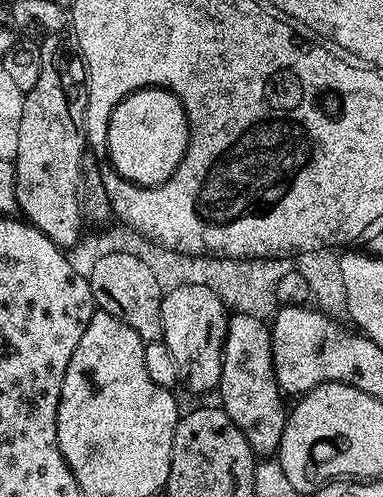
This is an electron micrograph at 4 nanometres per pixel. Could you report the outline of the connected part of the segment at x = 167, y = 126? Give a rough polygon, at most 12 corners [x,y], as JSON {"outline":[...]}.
{"outline":[[163,87],[111,114],[107,158],[156,187],[180,167],[188,114]]}

